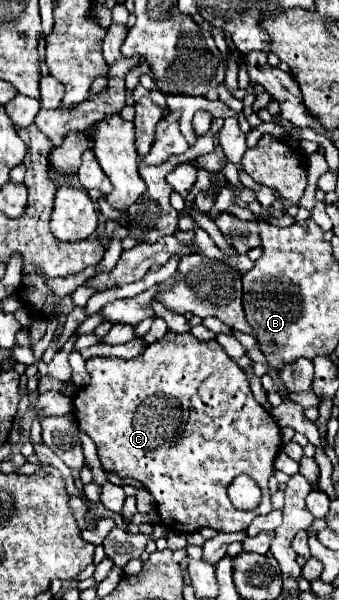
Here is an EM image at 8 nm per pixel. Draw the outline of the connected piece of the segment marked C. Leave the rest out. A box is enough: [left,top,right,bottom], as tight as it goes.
[73,333,281,533]

